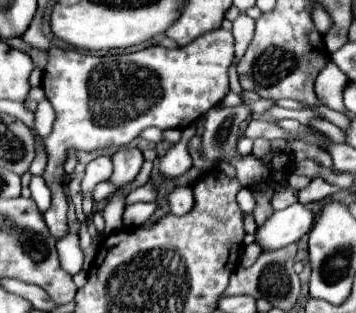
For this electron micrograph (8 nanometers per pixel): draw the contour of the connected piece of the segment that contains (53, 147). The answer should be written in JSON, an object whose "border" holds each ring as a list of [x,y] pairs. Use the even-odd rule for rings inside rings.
{"border":[[[224,28],[176,50],[150,46],[130,54],[90,56],[70,48],[50,48],[42,86],[56,110],[56,122],[52,134],[44,140],[48,164],[42,176],[52,190],[52,204],[44,212],[44,220],[54,238],[62,238],[68,232],[68,198],[64,192],[64,156],[68,148],[88,152],[110,146],[118,148],[130,144],[148,126],[160,130],[190,126],[230,92],[228,66],[232,56],[234,38]]]}

